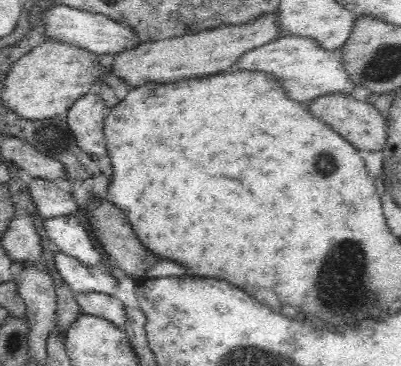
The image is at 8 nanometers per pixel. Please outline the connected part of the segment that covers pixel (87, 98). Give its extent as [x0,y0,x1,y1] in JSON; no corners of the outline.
[65,91,107,157]

